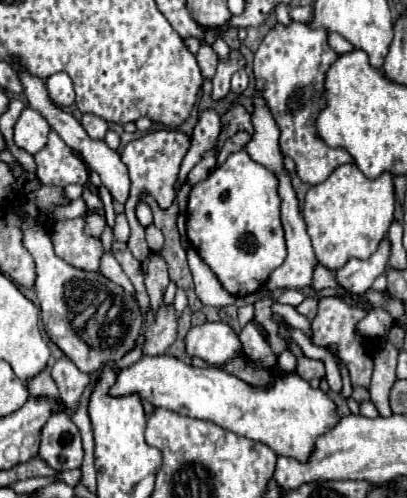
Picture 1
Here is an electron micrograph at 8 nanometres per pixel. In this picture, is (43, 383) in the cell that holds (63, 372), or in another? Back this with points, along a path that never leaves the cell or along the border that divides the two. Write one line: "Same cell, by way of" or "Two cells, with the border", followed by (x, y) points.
Two cells, with the border (53, 361), (53, 368), (51, 369), (51, 373), (54, 377), (55, 383), (58, 385), (59, 397), (62, 399), (62, 405)

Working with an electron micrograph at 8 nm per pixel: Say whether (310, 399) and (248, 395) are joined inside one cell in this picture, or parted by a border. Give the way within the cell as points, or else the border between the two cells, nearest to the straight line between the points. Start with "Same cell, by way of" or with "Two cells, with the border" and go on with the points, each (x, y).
Same cell, by way of (279, 401)

